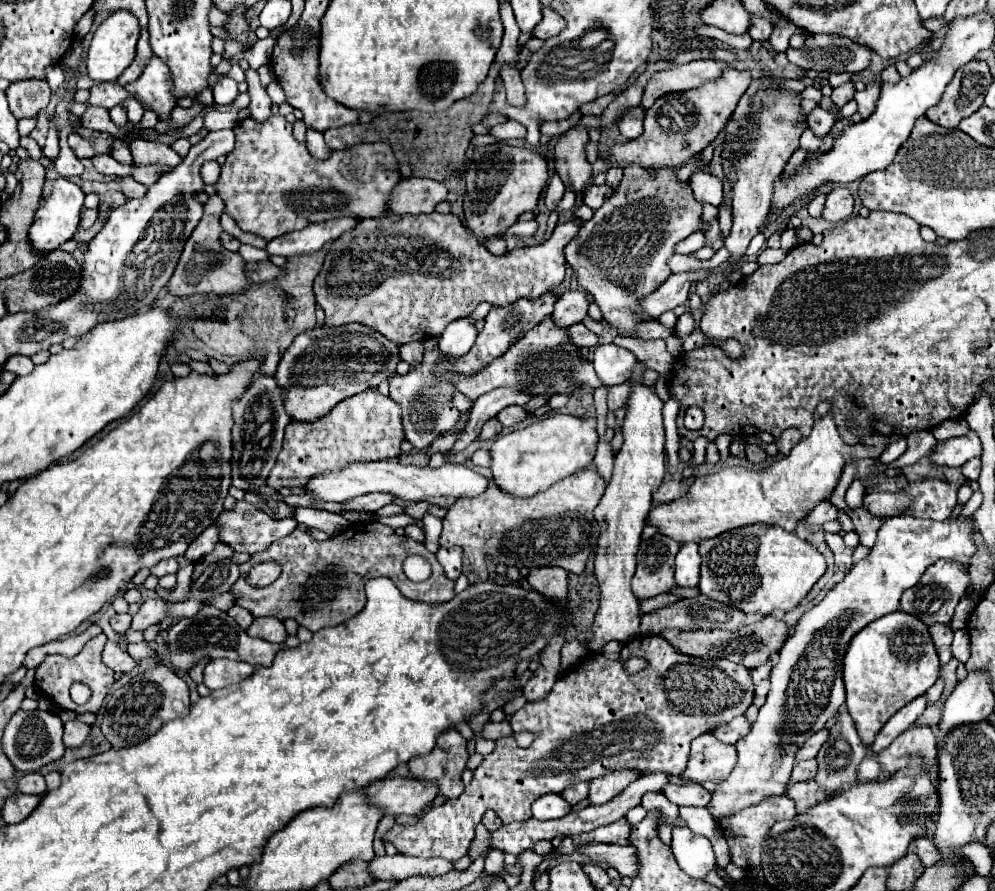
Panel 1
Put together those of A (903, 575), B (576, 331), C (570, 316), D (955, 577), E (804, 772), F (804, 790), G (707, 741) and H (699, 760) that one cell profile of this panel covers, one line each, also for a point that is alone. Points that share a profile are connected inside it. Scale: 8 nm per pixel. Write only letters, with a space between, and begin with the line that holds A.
A
B
C
D
E
F
G H

